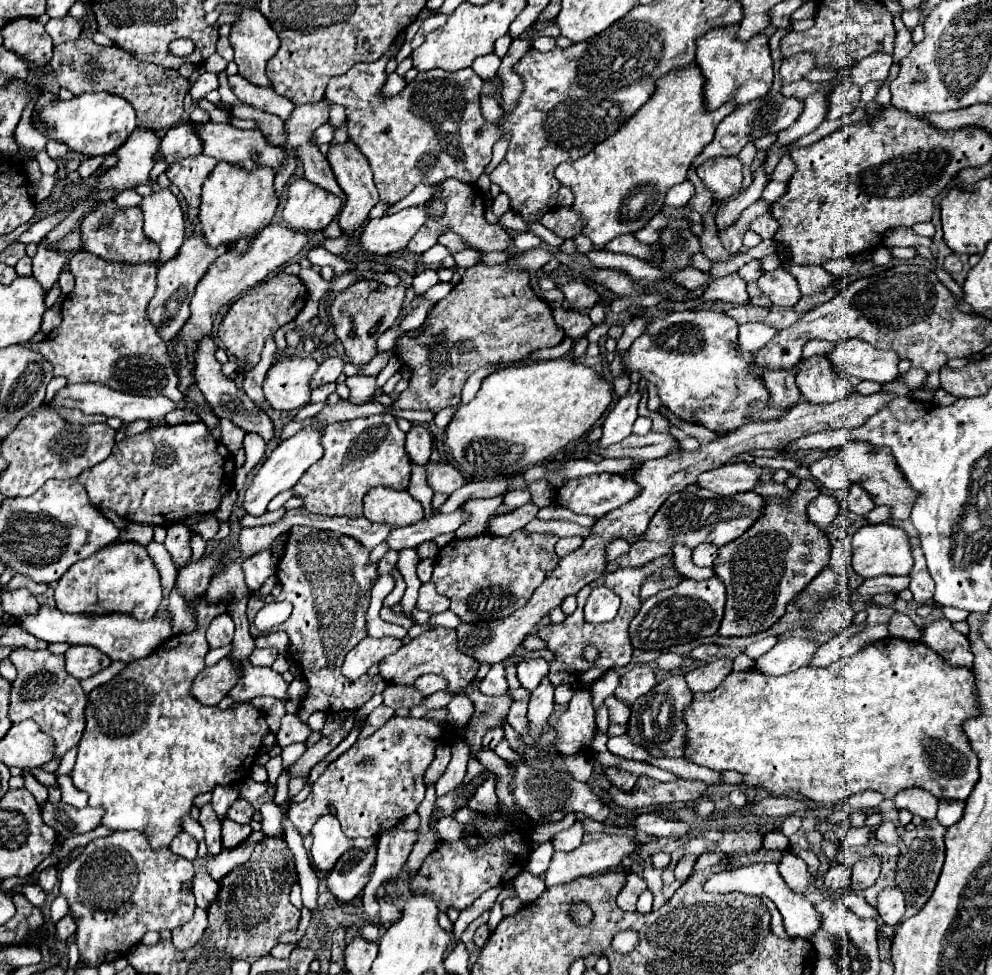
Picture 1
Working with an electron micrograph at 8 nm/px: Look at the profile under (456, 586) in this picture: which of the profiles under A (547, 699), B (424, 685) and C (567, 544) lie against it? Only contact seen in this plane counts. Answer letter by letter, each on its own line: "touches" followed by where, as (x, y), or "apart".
A: apart
B: apart
C: touches (555, 550)

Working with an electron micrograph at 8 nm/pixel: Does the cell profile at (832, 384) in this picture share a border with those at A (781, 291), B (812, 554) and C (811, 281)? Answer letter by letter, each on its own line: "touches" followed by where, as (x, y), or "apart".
A: apart
B: apart
C: apart

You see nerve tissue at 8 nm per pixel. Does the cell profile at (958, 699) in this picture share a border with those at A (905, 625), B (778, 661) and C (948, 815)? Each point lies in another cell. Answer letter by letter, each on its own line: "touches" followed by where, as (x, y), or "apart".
A: touches (903, 638)
B: touches (781, 674)
C: touches (951, 799)

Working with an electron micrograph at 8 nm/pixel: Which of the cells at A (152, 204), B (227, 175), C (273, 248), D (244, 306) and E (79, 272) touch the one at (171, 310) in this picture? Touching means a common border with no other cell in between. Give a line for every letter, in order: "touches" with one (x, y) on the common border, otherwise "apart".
A: touches (177, 252)
B: touches (208, 243)
C: touches (196, 287)
D: apart
E: touches (147, 308)

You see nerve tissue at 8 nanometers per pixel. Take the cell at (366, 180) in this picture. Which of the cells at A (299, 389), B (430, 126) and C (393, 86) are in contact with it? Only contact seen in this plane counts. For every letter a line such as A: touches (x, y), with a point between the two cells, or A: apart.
A: apart
B: touches (369, 166)
C: apart

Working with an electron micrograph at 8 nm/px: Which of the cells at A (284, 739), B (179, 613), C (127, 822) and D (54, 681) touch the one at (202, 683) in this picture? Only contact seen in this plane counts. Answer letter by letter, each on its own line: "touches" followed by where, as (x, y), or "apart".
A: apart
B: apart
C: touches (193, 694)
D: apart

